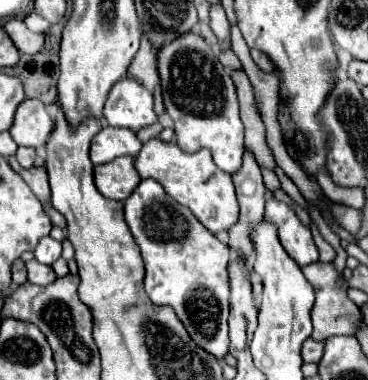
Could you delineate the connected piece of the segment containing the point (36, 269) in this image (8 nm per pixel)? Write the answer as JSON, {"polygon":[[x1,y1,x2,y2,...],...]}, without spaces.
{"polygon":[[32,259,26,263,26,267,28,267,28,281,34,285,50,285,56,281,56,273,50,265,44,265]]}

